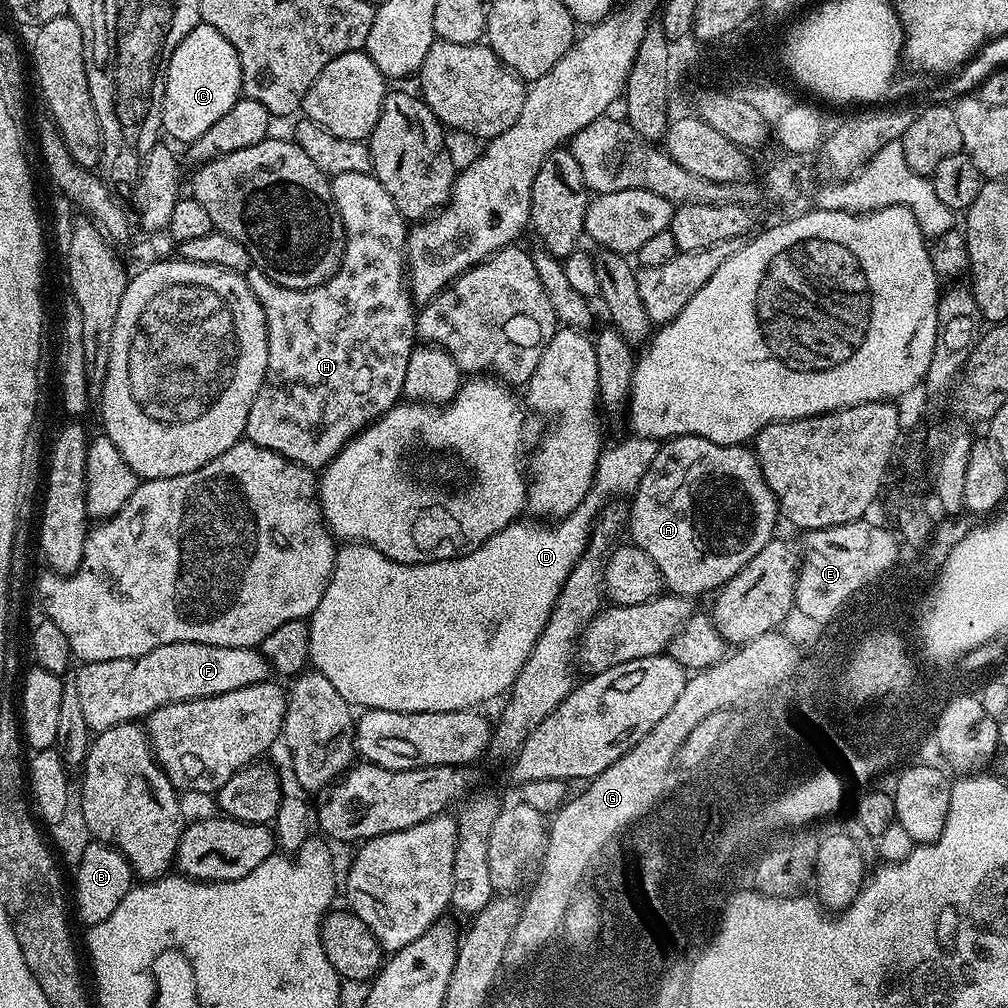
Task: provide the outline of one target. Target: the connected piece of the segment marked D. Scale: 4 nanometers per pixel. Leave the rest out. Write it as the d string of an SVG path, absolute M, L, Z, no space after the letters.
M629 435L629 440L616 444L613 448L605 447L601 451L594 478L590 490L586 490L586 498L578 502L578 506L569 516L557 519L555 522L532 522L536 524L520 524L513 522L496 532L485 544L478 546L465 556L459 556L453 560L439 560L429 564L399 564L386 554L382 554L376 548L363 542L348 542L337 551L334 570L330 582L326 586L326 594L322 594L322 602L312 611L307 621L309 628L309 654L310 664L315 671L320 672L342 694L342 698L353 706L363 706L365 709L377 708L378 710L394 710L395 712L457 712L463 708L472 710L483 700L492 700L495 696L503 697L512 687L512 683L518 678L526 658L534 650L542 634L546 622L550 618L552 608L556 605L560 591L566 578L574 570L574 566L582 559L584 552L588 549L588 542L592 538L594 525L598 517L604 511L611 496L624 496L636 491L638 482L642 482L642 474L650 470L650 462L654 462L654 454L658 454L660 444L651 440L649 436Z

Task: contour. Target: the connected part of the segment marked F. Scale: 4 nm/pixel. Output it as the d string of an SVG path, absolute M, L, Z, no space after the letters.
M170 642L138 658L81 663L76 676L86 726L98 733L110 730L110 726L143 721L151 712L167 704L230 694L230 690L265 683L268 674L269 662L256 648Z

